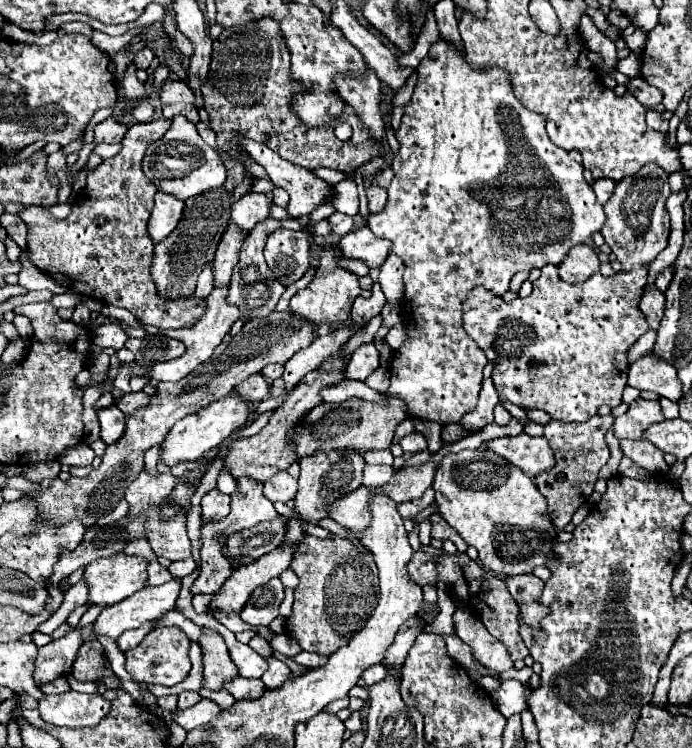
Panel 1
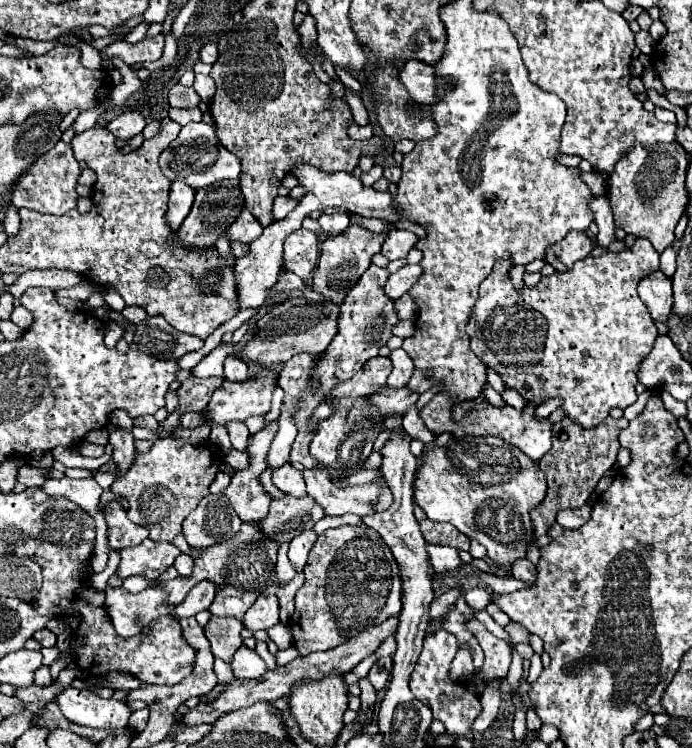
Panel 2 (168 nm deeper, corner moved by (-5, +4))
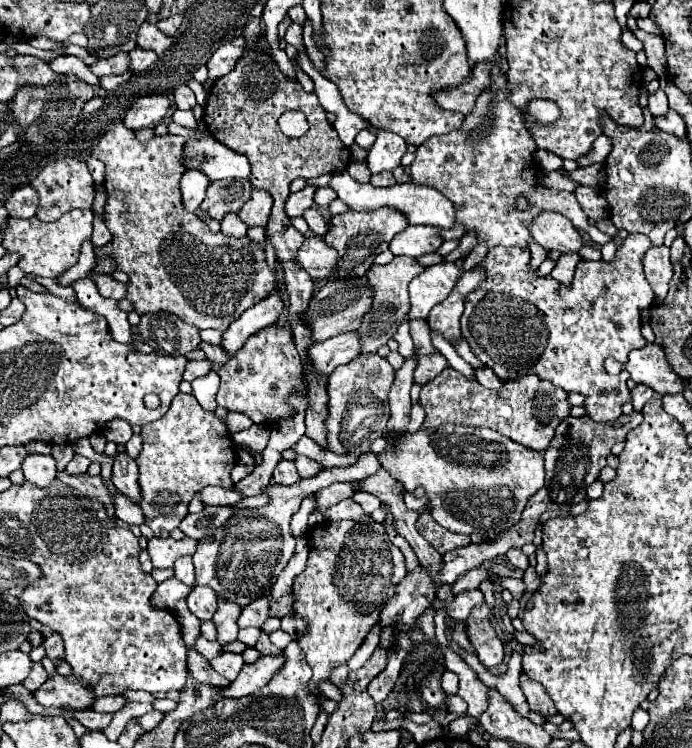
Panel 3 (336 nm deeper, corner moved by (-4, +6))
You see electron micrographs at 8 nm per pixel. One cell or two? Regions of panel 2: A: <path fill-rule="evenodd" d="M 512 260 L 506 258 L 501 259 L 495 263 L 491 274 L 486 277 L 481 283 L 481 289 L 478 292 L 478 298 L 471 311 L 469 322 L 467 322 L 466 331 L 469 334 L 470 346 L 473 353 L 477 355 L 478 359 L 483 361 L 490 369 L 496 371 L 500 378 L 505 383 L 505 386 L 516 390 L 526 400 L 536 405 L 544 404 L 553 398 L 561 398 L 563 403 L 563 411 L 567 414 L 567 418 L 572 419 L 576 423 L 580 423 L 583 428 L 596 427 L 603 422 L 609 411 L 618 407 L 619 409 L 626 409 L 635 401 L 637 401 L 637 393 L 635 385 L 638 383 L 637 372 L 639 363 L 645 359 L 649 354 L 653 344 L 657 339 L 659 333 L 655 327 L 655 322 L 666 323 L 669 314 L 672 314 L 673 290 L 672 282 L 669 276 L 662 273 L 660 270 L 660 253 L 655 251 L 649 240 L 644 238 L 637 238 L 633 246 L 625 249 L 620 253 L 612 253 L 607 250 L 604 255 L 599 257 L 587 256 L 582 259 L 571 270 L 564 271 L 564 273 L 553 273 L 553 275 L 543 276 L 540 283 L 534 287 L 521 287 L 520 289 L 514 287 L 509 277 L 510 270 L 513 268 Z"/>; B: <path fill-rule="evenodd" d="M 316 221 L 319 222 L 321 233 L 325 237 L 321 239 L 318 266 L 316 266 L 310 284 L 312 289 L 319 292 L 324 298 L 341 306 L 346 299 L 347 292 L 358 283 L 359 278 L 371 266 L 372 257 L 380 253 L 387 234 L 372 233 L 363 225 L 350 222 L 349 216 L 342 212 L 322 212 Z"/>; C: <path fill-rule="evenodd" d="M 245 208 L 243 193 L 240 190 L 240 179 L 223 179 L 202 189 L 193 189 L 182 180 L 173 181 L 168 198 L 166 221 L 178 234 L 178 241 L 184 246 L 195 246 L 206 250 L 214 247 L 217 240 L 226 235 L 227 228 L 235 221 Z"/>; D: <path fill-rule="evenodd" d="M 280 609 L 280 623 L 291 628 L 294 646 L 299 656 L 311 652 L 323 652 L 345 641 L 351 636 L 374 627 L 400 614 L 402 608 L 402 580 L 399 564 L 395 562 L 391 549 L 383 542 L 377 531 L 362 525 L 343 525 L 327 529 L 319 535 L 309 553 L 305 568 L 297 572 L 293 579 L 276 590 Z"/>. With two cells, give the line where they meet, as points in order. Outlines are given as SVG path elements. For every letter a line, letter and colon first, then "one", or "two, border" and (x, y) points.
A: two, border (659, 270), (651, 270), (637, 284), (638, 296), (654, 322)
B: two, border (350, 222), (341, 232), (325, 236)
C: two, border (196, 190), (190, 210), (175, 231)
D: two, border (303, 571), (304, 581), (294, 595), (294, 609), (292, 615), (287, 620), (288, 623)

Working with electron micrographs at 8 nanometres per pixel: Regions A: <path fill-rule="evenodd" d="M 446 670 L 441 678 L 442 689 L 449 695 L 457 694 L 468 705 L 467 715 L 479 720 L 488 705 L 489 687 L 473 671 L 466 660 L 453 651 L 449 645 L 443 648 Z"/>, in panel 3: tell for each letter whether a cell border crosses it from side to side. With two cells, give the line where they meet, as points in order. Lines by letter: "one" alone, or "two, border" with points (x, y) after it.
A: two, border (446, 669), (452, 670), (457, 674), (457, 693)

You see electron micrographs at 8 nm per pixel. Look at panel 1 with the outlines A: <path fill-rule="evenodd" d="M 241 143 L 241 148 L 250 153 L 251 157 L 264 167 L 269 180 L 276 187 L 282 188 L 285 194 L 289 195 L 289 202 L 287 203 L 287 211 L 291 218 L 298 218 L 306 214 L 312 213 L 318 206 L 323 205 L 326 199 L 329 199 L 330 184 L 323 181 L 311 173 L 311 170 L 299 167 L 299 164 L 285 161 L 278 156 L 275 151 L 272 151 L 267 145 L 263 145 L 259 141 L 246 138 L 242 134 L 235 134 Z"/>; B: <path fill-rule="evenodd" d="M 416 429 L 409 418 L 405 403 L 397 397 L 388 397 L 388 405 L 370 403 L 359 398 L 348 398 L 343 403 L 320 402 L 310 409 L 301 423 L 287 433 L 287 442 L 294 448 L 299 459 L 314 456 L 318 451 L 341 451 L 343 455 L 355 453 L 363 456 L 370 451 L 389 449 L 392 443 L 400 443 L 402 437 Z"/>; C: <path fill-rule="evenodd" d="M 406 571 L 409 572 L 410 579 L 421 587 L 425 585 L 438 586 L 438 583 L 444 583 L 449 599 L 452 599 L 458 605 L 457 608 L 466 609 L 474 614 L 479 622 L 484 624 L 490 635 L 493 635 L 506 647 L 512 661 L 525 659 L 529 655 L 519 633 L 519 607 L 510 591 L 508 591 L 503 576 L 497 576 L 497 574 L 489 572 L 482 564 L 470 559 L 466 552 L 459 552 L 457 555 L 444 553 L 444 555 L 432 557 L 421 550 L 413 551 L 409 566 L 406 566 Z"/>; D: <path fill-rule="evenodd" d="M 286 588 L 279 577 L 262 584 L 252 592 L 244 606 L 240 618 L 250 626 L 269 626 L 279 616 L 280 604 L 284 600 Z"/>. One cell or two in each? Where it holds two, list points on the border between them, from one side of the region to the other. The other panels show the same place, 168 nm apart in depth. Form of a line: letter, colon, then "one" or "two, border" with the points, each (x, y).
A: one
B: two, border (408, 418), (404, 418), (395, 427), (392, 436), (393, 442)
C: one
D: one

